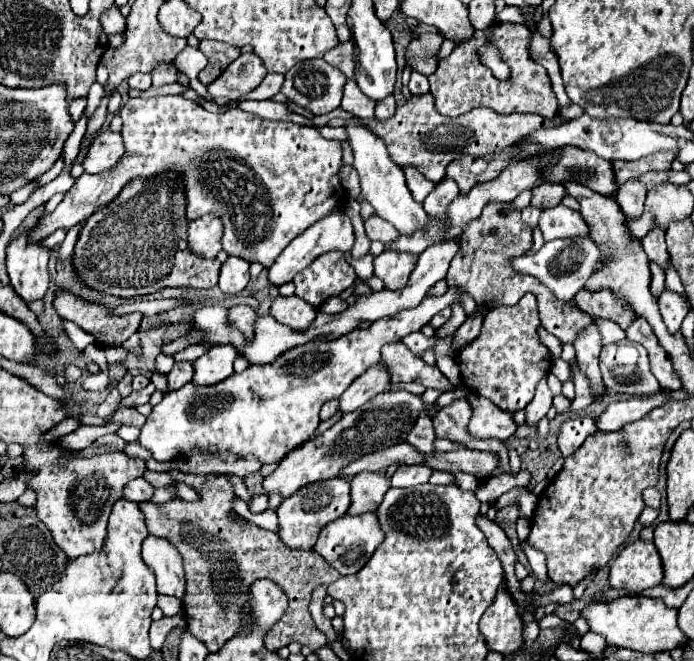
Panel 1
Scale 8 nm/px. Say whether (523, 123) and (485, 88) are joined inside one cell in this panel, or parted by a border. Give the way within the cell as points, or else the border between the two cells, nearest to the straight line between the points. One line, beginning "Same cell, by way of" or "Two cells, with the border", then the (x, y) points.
Two cells, with the border (458, 117), (479, 107), (486, 107), (498, 114), (505, 115), (534, 113), (547, 119), (553, 118), (559, 113)

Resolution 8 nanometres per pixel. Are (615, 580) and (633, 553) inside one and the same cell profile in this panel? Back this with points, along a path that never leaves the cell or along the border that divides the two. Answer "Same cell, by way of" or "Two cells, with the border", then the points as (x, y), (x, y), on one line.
Same cell, by way of (617, 563)

